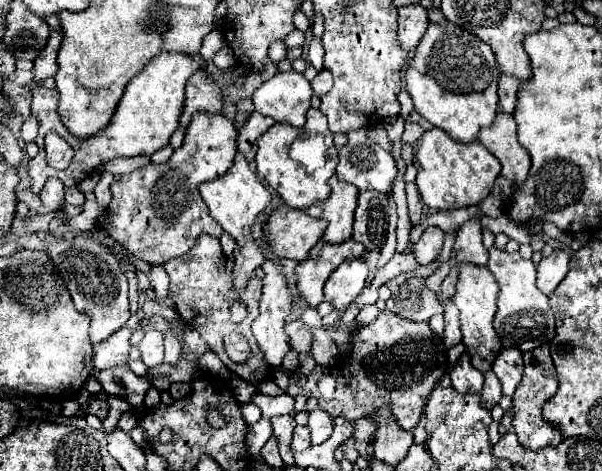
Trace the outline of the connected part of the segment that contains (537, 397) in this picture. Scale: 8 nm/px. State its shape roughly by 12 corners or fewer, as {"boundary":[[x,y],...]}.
{"boundary":[[549,344],[523,352],[513,430],[529,450],[563,440],[541,416],[557,392]]}

